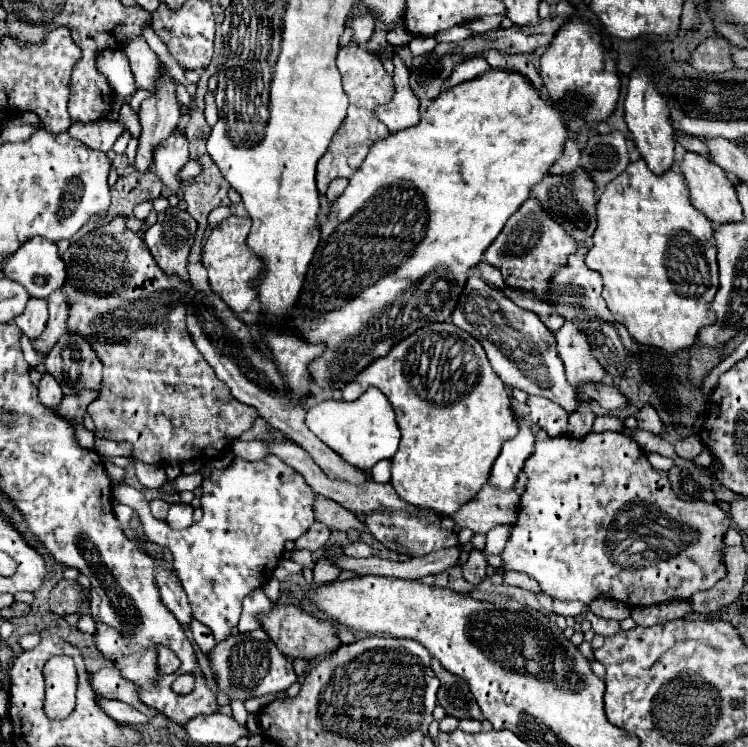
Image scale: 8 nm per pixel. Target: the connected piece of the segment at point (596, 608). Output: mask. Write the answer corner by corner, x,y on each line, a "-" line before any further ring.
599,596
599,600
591,602
589,604
589,610
595,614
595,616
601,616
601,618
611,618
611,620
623,620
629,616
631,612
631,606
619,602
619,600
611,600
609,596

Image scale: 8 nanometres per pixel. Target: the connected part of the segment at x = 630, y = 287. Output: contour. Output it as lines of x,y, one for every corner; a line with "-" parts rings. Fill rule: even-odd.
639,158
639,160
631,162
623,174
619,174
613,182
609,182
609,184
605,186
605,192
601,194
601,198
599,198
599,202
597,202
597,228
595,228
595,234
593,234
593,246
589,248
589,252
587,252
587,256
585,256
585,264
587,264
591,270
597,270
597,272
603,276
603,298
605,298
609,310
613,312
615,322
621,322
637,342
641,342
641,344
651,344
651,346
663,348
663,350
667,350
667,352
677,352
677,350
681,350
681,348
689,348
689,346
697,340
699,328
711,324
711,322
715,320
713,312
707,308
707,304
711,302
711,298
713,298
715,292
717,292
717,286
715,286
715,284
717,284
717,262
715,262
717,248
715,248
715,238
713,238
713,234
715,234
715,226
713,226
701,212
695,212
693,204
689,202
689,188
687,188
687,184
685,184
681,172
667,170
667,172
663,172
663,176
655,176
655,174
647,168
647,164
-
679,232
689,232
689,234
691,234
691,256
685,254
685,252
681,252
681,254
669,254
669,252
667,252
667,248
669,248
669,246
667,246
669,238
677,236
-
665,252
667,252
667,262
669,262
671,272
673,272
673,280
679,284
679,290
675,288
675,282
671,280
671,276
669,276
669,272
667,272
667,266
665,266

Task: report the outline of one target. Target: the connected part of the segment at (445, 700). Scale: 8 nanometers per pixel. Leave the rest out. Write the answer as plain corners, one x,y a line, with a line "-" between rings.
435,658
431,662
431,668
435,672
435,676
439,678
441,686
439,686
439,704
445,708
445,712
449,716
455,718
475,718
483,722
483,714
475,702
475,698
471,696
471,690
467,686
467,682
451,672
447,672

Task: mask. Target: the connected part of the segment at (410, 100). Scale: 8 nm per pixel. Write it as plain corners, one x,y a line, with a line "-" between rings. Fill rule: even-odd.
395,56
395,72
393,72
393,82
395,82
395,96
391,98
389,104
379,106
375,110
375,116
389,128
389,132
399,132
405,128
411,128
419,124
419,98
409,86
411,72
405,66
405,62

